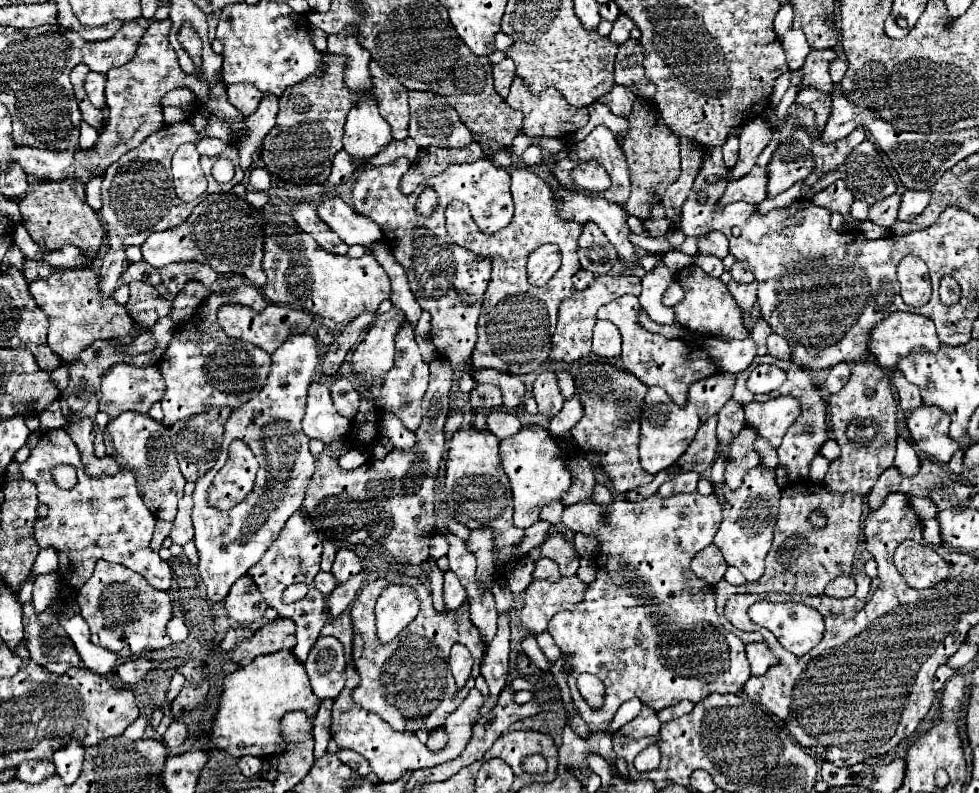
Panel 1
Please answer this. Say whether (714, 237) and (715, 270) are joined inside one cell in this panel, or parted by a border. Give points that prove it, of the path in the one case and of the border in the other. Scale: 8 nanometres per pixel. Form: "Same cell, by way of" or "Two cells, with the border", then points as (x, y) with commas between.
Two cells, with the border (699, 253), (711, 254), (712, 256), (717, 256), (718, 258), (722, 259)

